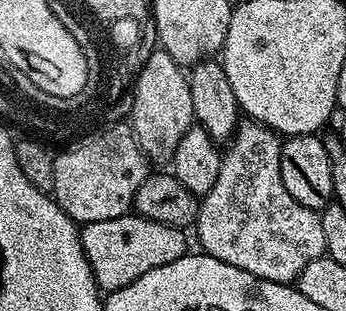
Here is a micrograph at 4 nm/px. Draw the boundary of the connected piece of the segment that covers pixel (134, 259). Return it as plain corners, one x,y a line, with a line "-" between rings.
137,213
112,217
112,221
92,221
81,228
80,234
84,257
102,293
124,289
124,285
132,285
136,277
144,277
144,273
160,269
160,265
172,265
172,261
188,251
187,232
183,228
148,221
148,217

